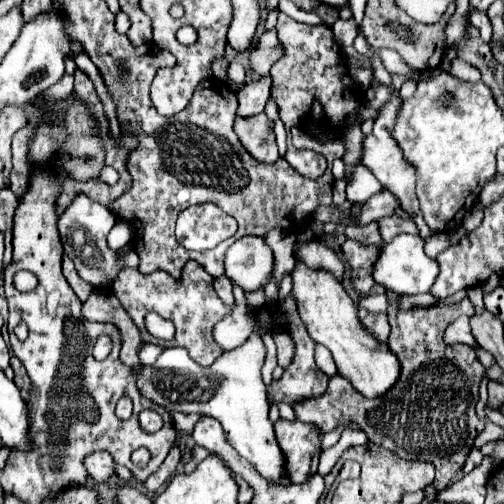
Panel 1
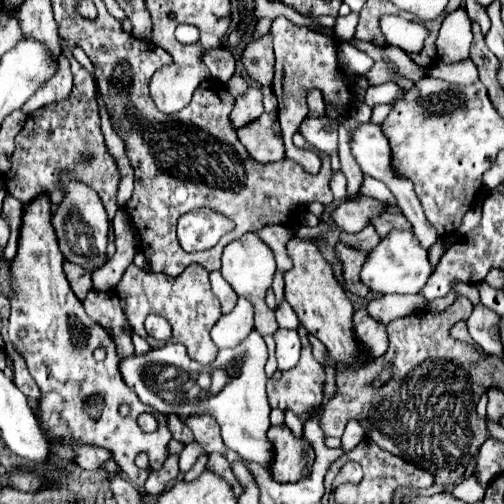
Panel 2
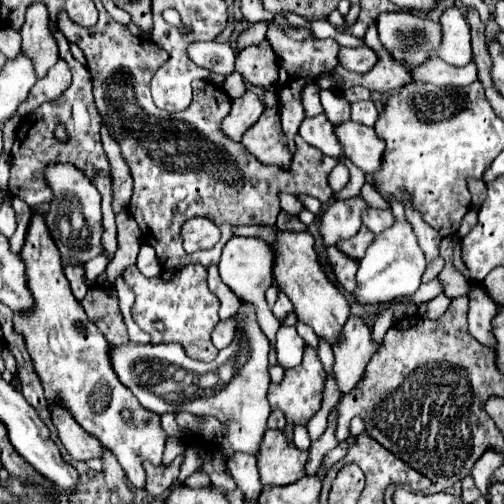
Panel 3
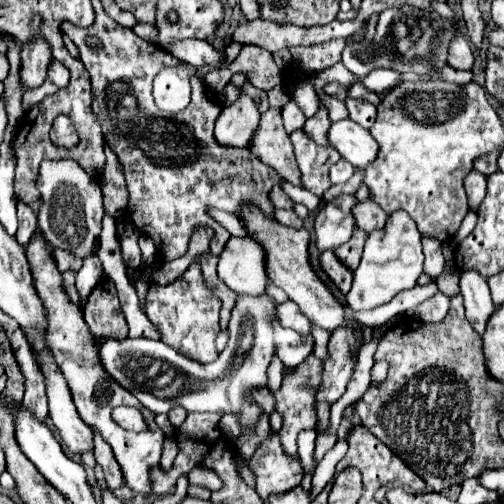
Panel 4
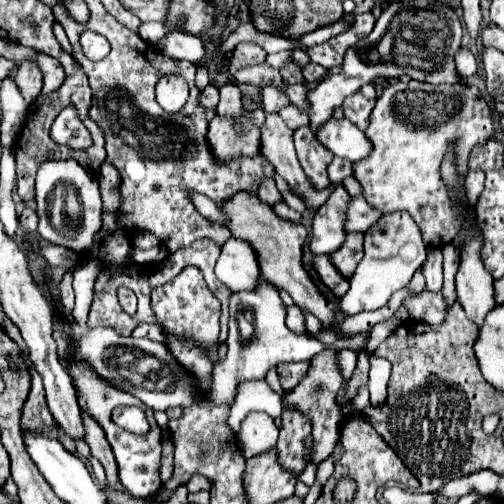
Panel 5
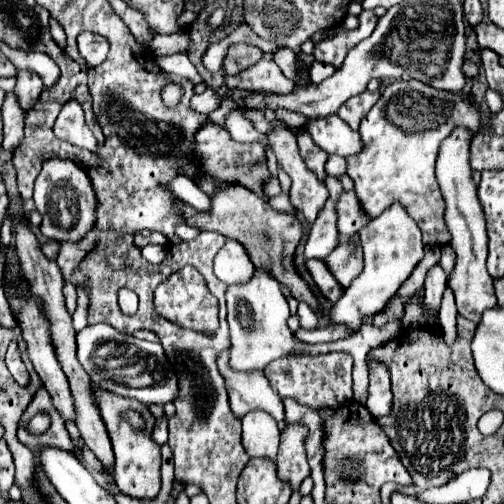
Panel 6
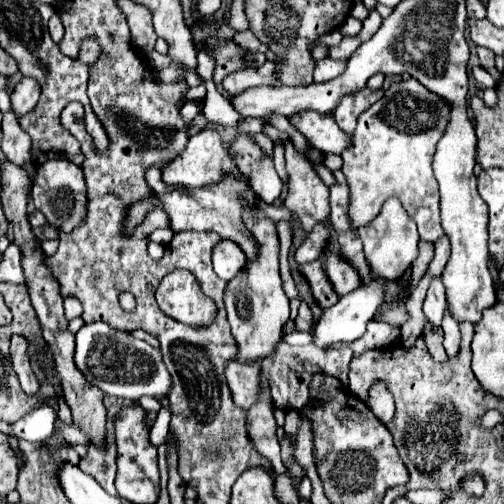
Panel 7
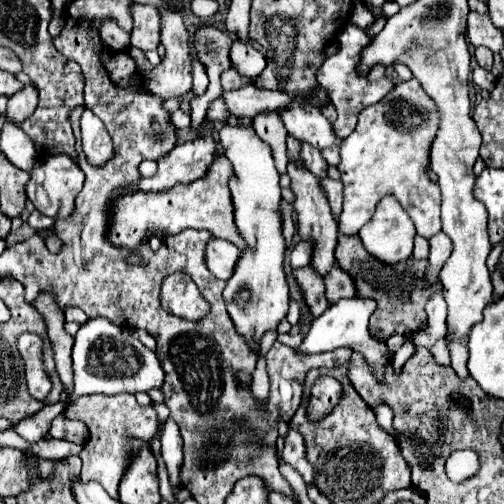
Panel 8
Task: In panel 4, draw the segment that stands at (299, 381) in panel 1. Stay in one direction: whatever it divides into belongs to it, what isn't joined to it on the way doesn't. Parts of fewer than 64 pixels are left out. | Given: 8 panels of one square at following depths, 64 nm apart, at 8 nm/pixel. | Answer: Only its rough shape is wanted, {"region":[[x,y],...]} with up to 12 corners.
{"region":[[308,356],[272,392],[284,452],[298,458],[298,432],[316,426],[312,388],[320,358]]}

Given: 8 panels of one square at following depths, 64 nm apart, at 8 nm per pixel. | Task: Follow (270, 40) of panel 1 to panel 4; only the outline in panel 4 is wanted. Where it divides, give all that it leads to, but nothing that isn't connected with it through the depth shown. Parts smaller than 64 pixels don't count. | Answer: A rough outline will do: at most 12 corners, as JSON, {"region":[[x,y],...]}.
{"region":[[244,44],[230,64],[248,72],[252,86],[270,90],[282,82],[272,54]]}

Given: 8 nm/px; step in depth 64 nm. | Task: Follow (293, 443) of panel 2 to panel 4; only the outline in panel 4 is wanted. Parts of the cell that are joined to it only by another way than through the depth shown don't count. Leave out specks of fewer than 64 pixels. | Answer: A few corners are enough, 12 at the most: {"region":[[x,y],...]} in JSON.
{"region":[[278,434],[248,460],[254,490],[266,500],[302,480],[298,460],[288,460]]}

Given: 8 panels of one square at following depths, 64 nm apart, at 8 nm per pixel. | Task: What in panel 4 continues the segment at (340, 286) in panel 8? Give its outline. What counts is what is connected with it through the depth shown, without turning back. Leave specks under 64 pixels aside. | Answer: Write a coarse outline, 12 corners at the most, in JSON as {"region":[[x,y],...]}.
{"region":[[354,230],[352,240],[334,250],[350,270],[360,264],[366,232]]}

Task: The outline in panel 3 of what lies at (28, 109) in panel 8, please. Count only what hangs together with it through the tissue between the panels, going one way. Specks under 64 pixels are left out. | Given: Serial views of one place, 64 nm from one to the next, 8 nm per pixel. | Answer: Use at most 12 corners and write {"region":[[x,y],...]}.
{"region":[[32,4],[22,26],[22,54],[44,78],[58,60],[48,10]]}

